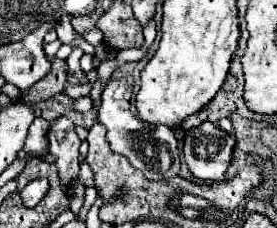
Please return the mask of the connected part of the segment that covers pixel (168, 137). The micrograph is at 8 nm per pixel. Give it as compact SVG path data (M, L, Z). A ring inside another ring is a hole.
M111 80L107 88L103 90L101 106L99 106L99 122L107 128L107 140L113 152L125 156L133 168L143 172L149 180L163 180L177 176L179 172L179 148L177 138L169 126L157 126L151 128L149 124L143 124L133 112L131 112L131 84L123 80Z

